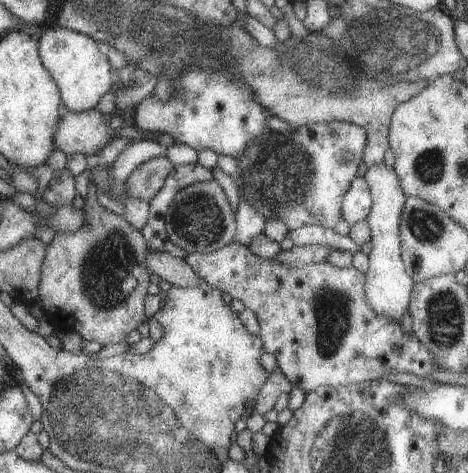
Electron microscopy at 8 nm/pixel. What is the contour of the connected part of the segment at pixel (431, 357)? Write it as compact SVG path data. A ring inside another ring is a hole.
M236 242L210 253L190 253L184 260L203 282L228 294L232 299L242 301L246 309L256 316L258 336L266 353L276 357L279 372L305 394L322 386L338 387L374 381L394 373L427 377L433 370L440 369L436 354L426 349L413 335L404 334L400 321L390 321L389 317L373 312L368 300L364 300L364 274L360 274L352 265L337 268L323 261L301 268L290 267L275 259L255 256L248 245Z

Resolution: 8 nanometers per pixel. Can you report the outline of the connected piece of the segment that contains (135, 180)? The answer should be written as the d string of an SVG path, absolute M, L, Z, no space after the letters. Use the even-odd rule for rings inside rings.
M164 156L145 161L129 175L126 183L127 194L148 202L153 200L174 172L174 168L173 162Z

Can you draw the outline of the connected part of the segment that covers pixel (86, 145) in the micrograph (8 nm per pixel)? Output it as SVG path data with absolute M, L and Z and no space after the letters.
M94 109L82 113L68 111L60 120L55 148L67 156L98 154L116 137L115 130L110 128L103 115Z

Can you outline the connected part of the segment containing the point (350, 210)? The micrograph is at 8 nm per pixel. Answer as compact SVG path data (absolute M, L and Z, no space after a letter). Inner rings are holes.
M358 177L346 192L342 206L342 218L352 226L368 219L373 206L370 188L363 177Z

